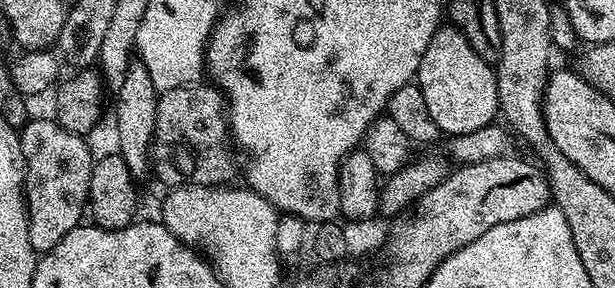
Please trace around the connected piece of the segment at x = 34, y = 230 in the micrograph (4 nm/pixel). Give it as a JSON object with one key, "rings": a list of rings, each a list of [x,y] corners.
{"rings":[[[54,119],[48,121],[29,120],[19,130],[20,146],[24,152],[24,203],[28,206],[28,230],[30,247],[37,255],[49,253],[77,225],[81,224],[88,204],[88,188],[94,164],[94,153],[88,150],[88,141],[66,131]]]}

